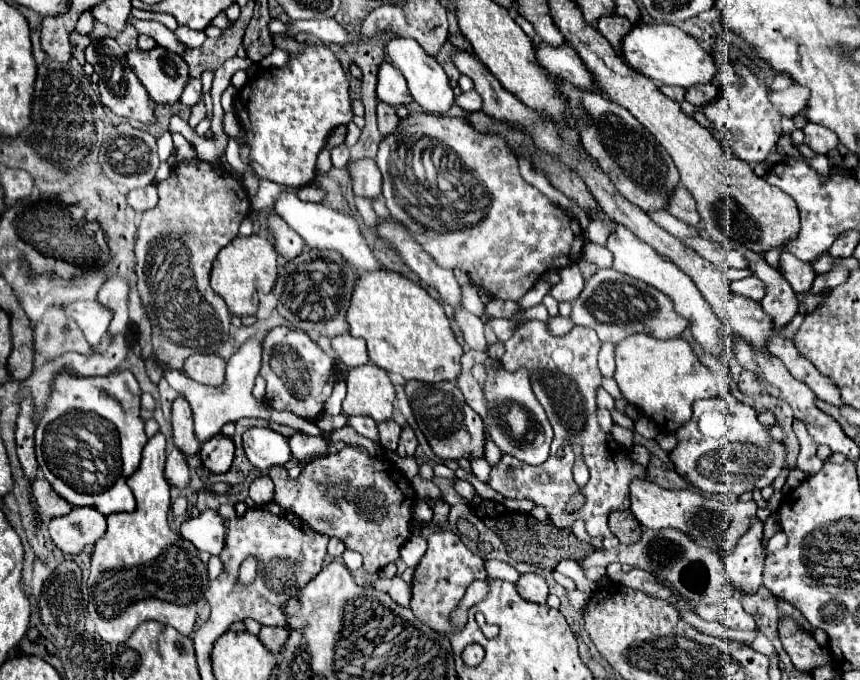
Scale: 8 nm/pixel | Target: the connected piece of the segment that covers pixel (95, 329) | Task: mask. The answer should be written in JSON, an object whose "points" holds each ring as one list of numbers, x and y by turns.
{"points":[[96,300,72,302,64,306,64,312,68,312,68,316,78,324,84,338,92,346,96,346,104,338,110,324,110,310,102,308]]}

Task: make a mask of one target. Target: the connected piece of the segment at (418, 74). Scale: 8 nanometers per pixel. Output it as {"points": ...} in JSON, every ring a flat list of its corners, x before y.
{"points":[[390,38,384,42,384,54,390,58,390,64,402,72,402,76,408,82,412,98,430,114,446,114,448,108,454,104,454,92,448,86,448,76,444,74,442,66,424,52,422,46,416,44,412,38]]}

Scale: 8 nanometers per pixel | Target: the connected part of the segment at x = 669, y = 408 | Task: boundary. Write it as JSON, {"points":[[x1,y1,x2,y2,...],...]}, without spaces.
{"points":[[632,334,616,344,616,374,622,396,642,408,648,418,670,432,692,416,692,404,700,398,718,396,714,376,694,356,690,344,684,338,658,340,650,334]]}

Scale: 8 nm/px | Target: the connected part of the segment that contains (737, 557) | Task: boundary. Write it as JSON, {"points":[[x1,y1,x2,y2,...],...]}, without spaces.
{"points":[[760,518,750,520,750,528,738,538,726,556,726,574,736,590,756,592,762,584,764,566,764,524]]}

